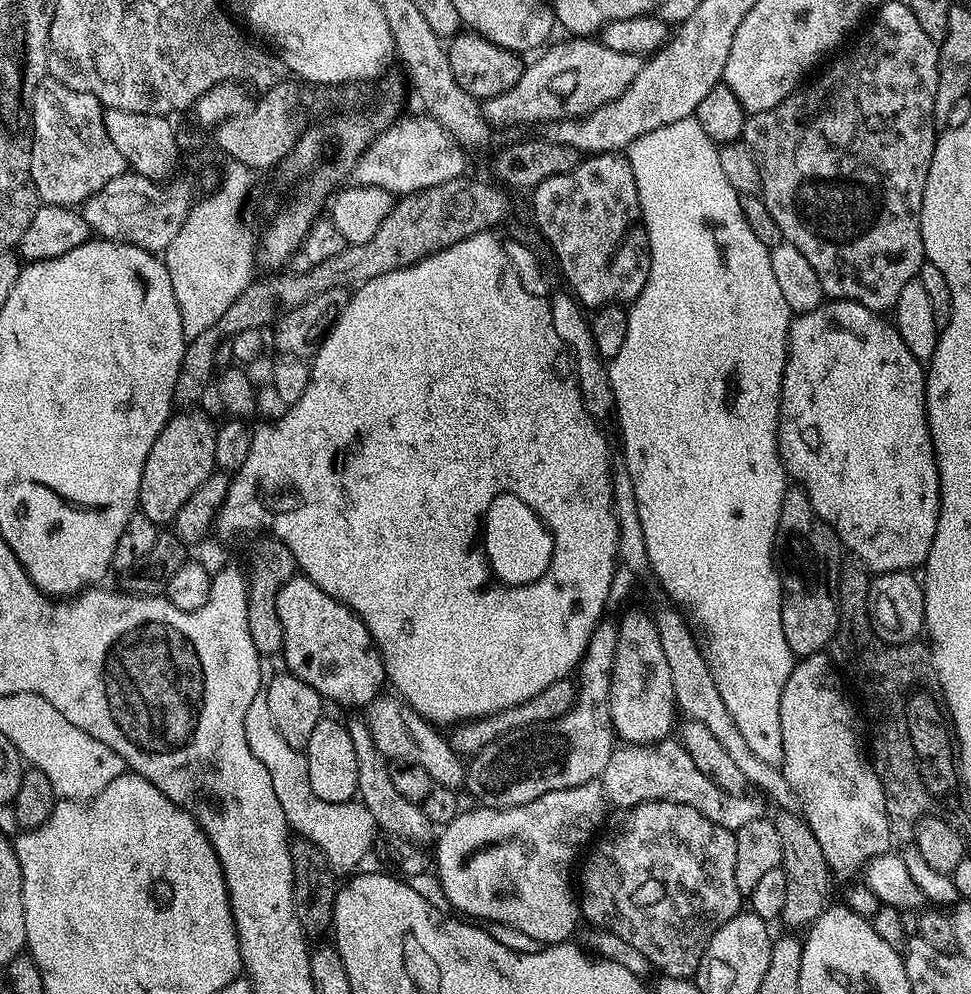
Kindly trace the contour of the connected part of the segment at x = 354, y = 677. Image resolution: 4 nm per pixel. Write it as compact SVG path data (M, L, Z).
M297 574L278 590L278 622L282 622L282 638L284 646L283 667L293 672L306 686L314 686L314 690L325 701L333 700L336 704L361 704L367 706L381 695L386 688L386 677L384 674L384 663L376 643L372 640L370 630L361 620L353 614L340 600L336 600L330 594L323 592L314 582L310 582L307 576Z

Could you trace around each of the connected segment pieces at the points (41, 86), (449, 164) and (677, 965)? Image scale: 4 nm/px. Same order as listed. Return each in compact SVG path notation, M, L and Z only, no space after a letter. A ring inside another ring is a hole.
M53 76L38 82L32 99L32 157L30 174L34 178L37 197L43 203L76 208L89 200L106 182L129 171L126 158L110 142L106 134L106 109L94 94L70 90Z
M419 115L408 116L405 120L397 119L385 130L376 133L369 147L361 154L356 167L351 170L351 179L358 184L378 186L397 197L461 179L465 175L464 167L468 164L469 156L464 145L433 117Z
M655 800L613 811L591 848L584 869L582 864L578 872L578 903L583 919L630 942L649 959L653 969L661 968L663 975L695 977L712 935L742 908L742 893L734 876L736 833L710 822L694 806Z

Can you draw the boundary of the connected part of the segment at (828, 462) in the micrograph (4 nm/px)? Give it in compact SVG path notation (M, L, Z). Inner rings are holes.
M829 299L814 310L801 312L793 319L788 331L788 361L782 378L778 426L780 461L784 463L785 473L803 488L814 510L836 531L841 545L855 556L863 567L876 574L919 569L928 559L940 517L940 475L932 435L928 429L928 411L924 397L926 368L903 342L895 323L888 321L887 324L884 318L881 313L871 312L869 308L853 300Z

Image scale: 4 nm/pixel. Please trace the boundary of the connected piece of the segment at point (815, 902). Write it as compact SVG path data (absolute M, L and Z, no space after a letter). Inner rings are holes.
M792 810L779 811L773 817L773 824L782 841L783 862L781 868L786 874L786 899L781 921L790 926L811 925L827 907L832 871L822 852L822 846L803 817Z

